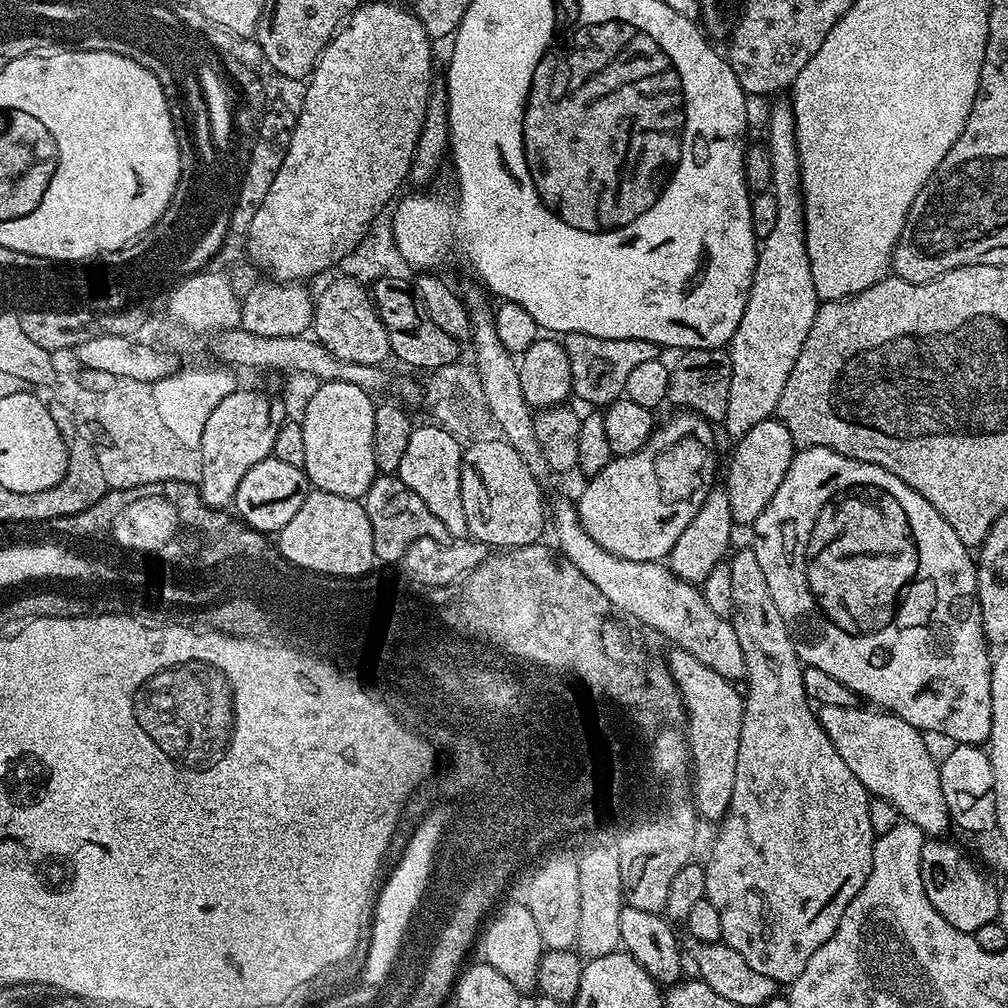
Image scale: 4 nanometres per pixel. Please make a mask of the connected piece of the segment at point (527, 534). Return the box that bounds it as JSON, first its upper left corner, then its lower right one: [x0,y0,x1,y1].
[460,438,546,550]

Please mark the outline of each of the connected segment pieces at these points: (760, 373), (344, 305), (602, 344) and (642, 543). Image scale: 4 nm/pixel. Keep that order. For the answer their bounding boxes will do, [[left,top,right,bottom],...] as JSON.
[[722,99,822,438],[312,277,391,365],[562,332,661,406],[575,410,716,562]]

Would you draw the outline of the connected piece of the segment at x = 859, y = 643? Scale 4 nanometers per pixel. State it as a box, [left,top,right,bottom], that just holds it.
[750,448,993,745]

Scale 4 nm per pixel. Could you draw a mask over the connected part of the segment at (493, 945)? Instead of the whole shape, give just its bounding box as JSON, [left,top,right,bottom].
[478,903,546,994]

